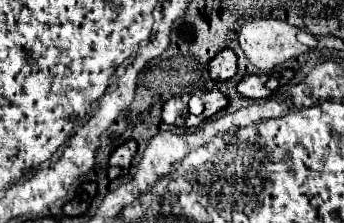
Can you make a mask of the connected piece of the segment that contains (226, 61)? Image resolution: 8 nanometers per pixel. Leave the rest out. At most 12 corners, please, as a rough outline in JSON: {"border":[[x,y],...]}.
{"border":[[222,49],[210,63],[214,81],[226,81],[236,73],[236,55]]}

